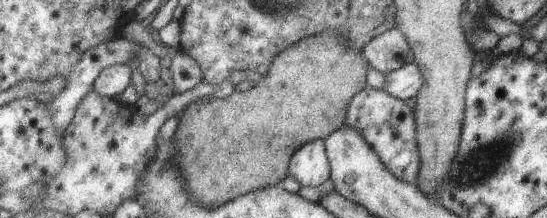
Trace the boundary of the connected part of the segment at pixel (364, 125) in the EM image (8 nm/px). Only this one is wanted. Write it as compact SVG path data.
M366 85L355 93L349 102L343 125L355 130L375 152L379 161L395 179L413 183L419 167L418 149L415 141L414 113L403 100L398 100L382 90Z

